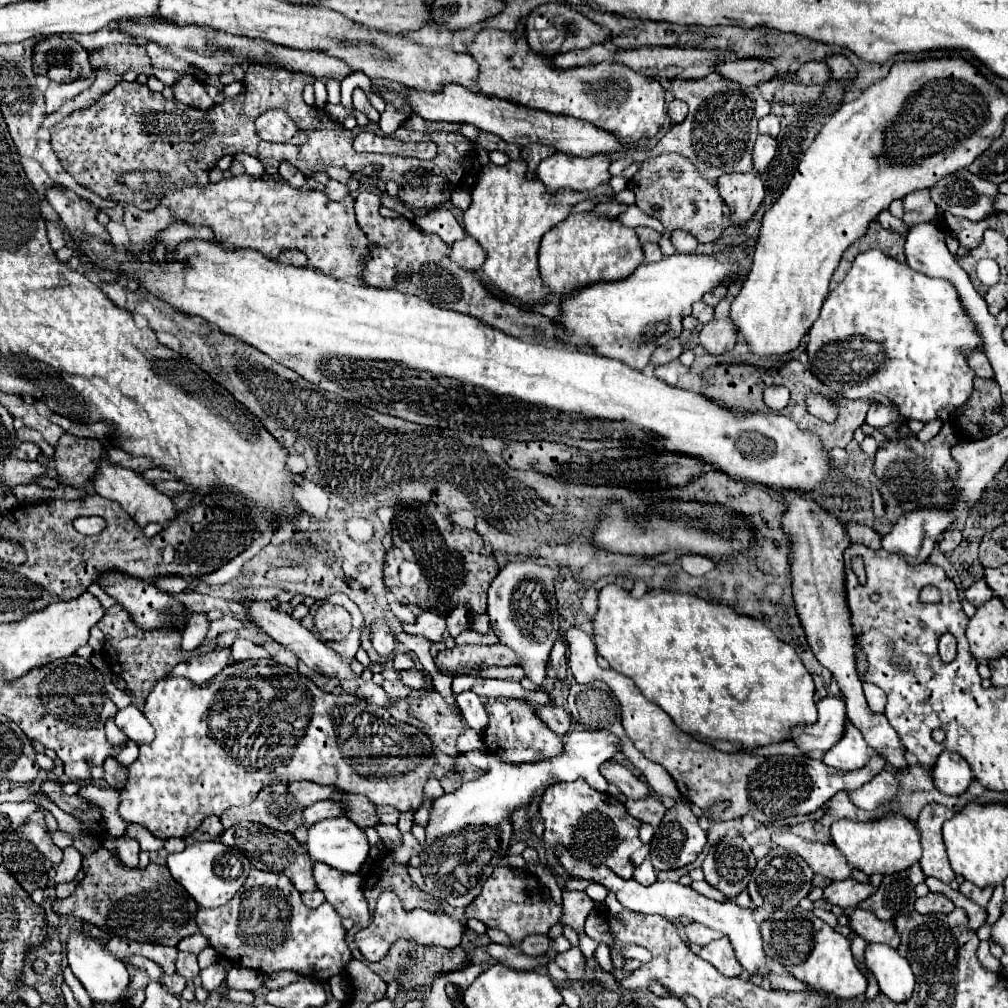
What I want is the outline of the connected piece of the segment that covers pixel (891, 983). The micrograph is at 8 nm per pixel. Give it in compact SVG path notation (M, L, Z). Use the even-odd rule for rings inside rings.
M872 943L866 947L866 967L878 979L880 991L894 1003L904 1003L912 997L912 987L916 985L910 963L898 955L896 949Z

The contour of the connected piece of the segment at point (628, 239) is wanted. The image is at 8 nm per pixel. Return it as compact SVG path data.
M578 213L568 215L564 223L558 223L542 237L538 259L544 285L554 297L562 299L594 283L622 281L630 277L644 261L644 255L634 229L624 227L616 219L596 217L594 213Z

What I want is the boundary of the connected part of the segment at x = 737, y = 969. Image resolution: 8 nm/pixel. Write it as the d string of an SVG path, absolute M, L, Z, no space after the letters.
M720 939L720 941L712 941L706 947L702 947L700 957L706 959L708 963L712 963L724 977L736 977L742 973L742 967L738 965L732 945L728 939Z

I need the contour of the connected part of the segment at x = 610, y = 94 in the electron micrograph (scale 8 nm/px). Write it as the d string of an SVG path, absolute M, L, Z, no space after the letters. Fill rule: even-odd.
M484 29L468 47L480 65L478 87L486 95L518 101L524 107L554 115L568 115L590 121L600 129L616 133L624 143L654 137L666 119L664 89L656 79L634 73L626 65L598 63L578 69L554 69L544 55L528 47L526 37Z

